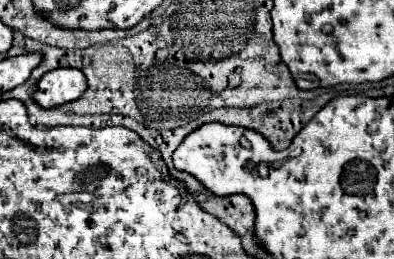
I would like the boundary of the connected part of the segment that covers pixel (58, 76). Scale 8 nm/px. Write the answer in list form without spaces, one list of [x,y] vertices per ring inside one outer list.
[[[66,67],[66,69],[56,69],[46,73],[40,81],[38,81],[38,91],[34,95],[36,103],[50,109],[50,107],[58,107],[64,105],[68,101],[74,101],[82,95],[82,91],[86,91],[88,83],[84,79],[84,75],[80,75],[80,71]]]

